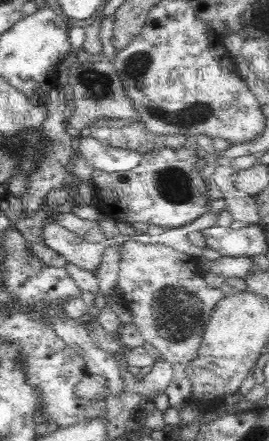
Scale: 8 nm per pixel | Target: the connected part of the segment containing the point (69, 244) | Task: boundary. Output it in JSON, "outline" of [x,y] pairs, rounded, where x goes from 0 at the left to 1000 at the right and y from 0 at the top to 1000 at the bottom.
{"outline":[[[178,508],[160,512],[164,556],[216,576],[227,576],[257,596],[286,601],[331,619],[353,619],[383,583],[383,571],[431,553],[431,542],[405,540],[338,553],[320,549],[309,537],[275,531],[264,522],[245,522],[219,508]]]}

